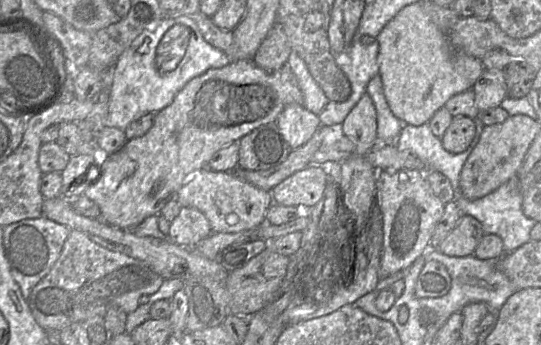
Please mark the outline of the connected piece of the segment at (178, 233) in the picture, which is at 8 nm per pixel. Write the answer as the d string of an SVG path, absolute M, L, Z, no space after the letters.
M181 207L179 214L170 222L168 239L182 247L192 248L200 241L208 237L212 229L205 215L193 207Z

